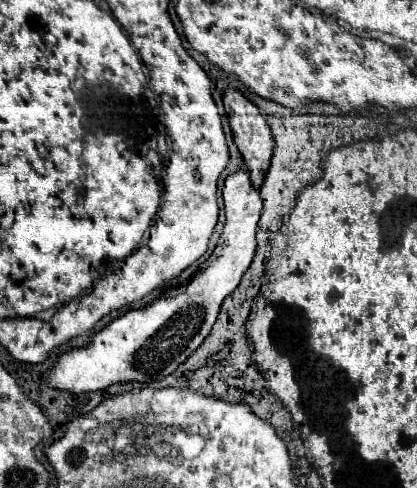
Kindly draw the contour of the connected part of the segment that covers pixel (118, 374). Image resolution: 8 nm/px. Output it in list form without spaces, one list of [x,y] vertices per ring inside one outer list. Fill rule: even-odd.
[[[246,166],[226,178],[224,206],[224,232],[212,256],[202,264],[200,272],[194,274],[194,278],[178,294],[162,296],[142,310],[130,310],[122,314],[104,330],[94,334],[90,346],[62,354],[56,360],[52,372],[44,376],[48,386],[82,394],[126,382],[152,384],[170,376],[192,352],[198,350],[218,318],[220,304],[236,290],[256,252],[256,226],[262,214],[262,198],[252,186]]]

